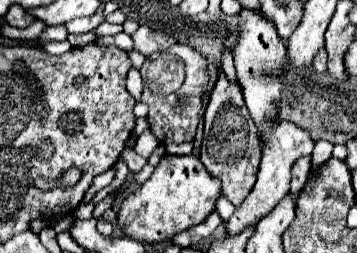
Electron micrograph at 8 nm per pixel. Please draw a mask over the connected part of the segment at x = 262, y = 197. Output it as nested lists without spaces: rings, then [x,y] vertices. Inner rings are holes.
[[[281,120],[273,132],[265,134],[265,142],[267,142],[267,146],[263,148],[263,158],[261,158],[257,182],[255,182],[251,194],[243,200],[243,204],[229,218],[229,222],[227,222],[229,234],[237,234],[243,228],[247,228],[247,224],[255,224],[257,220],[267,216],[267,212],[271,212],[271,208],[275,208],[275,204],[279,204],[279,200],[289,192],[291,168],[293,168],[295,160],[311,154],[311,150],[313,150],[313,140],[311,140],[309,132],[305,128],[299,128],[297,124],[287,122],[287,120]]]

